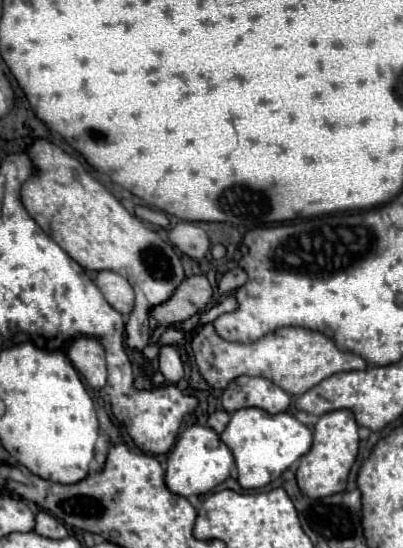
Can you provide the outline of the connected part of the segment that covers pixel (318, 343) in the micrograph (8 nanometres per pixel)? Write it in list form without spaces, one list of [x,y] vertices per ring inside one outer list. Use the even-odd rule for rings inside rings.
[[[206,323],[192,337],[192,355],[202,377],[214,389],[226,389],[232,379],[240,375],[252,375],[276,383],[290,395],[302,395],[334,373],[358,371],[368,367],[368,363],[362,357],[340,351],[326,335],[302,327],[282,327],[272,333],[266,333],[254,343],[244,345],[224,341],[216,335],[212,323]]]

